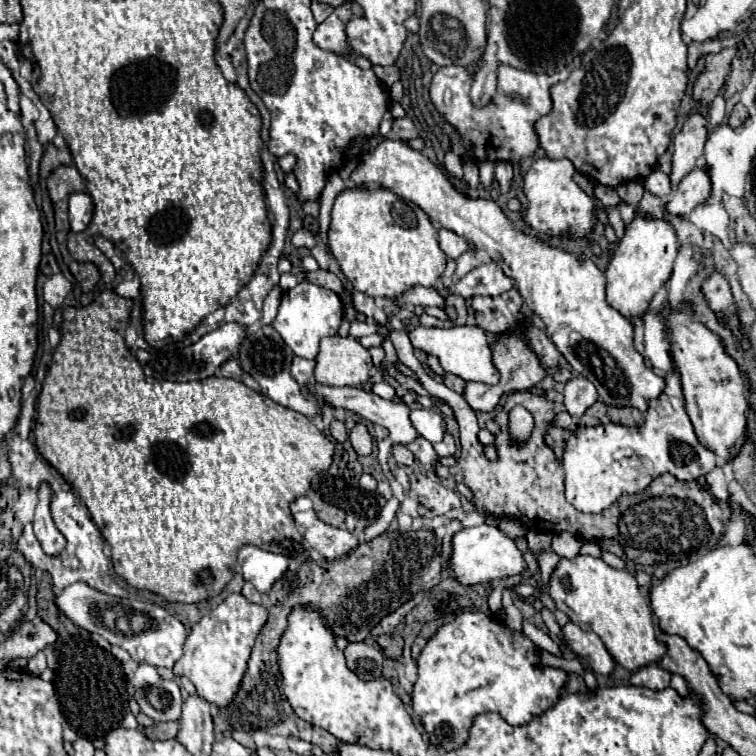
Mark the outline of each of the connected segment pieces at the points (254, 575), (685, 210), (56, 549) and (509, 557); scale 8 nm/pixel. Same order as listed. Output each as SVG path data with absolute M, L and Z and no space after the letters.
M246 545L238 551L238 565L244 579L250 581L262 595L266 595L274 581L286 571L288 557L264 551L256 545Z
M694 169L670 193L666 211L676 217L688 217L698 205L704 205L708 197L710 197L710 177L702 169Z
M42 485L38 491L38 507L34 515L34 533L36 539L40 541L42 549L50 557L58 557L64 551L66 539L64 535L56 529L52 517L50 517L50 487Z
M484 523L478 527L462 529L452 537L452 555L448 559L448 565L454 573L454 579L462 587L492 583L496 579L506 579L516 573L522 573L526 569L522 553L514 545L514 541L510 537L506 537L500 529L488 527Z

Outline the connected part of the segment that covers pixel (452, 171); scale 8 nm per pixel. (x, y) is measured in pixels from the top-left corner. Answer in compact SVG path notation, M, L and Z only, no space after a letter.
M446 153L444 167L446 167L446 171L448 171L450 177L462 179L462 163L460 163L460 157L458 157L458 155L454 155L454 153Z

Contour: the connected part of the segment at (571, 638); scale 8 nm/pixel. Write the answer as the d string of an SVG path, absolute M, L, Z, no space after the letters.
M568 623L564 629L564 637L568 641L568 647L582 657L596 673L602 675L610 675L616 667L616 661L612 659L612 655L608 653L608 649L604 647L604 643L600 641L600 637L592 631L582 631L578 625Z

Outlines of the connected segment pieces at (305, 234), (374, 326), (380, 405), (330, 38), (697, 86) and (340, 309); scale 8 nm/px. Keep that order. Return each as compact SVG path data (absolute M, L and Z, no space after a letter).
M298 229L294 235L292 235L292 245L298 249L298 247L308 247L308 249L312 249L314 245L316 245L316 241L314 241L314 235L310 233L310 231L306 231L306 229Z
M352 321L352 325L350 325L350 335L352 337L362 337L362 335L372 335L372 333L376 333L378 331L378 323L364 323L364 321Z
M308 381L306 389L308 389L314 397L322 399L322 401L324 401L326 405L330 405L330 407L346 409L346 411L350 411L352 415L356 415L356 417L360 417L360 419L364 419L364 421L368 421L368 423L382 425L382 427L388 429L388 438L377 444L378 460L385 477L389 481L393 481L395 477L388 465L388 455L391 452L392 446L396 443L410 443L410 441L414 441L414 439L418 437L416 429L412 427L412 423L410 423L410 419L408 419L410 409L408 409L404 403L394 403L394 401L380 399L378 395L374 395L374 393L366 393L366 391L360 389L360 387L328 387L328 385L320 385L320 383L316 383L316 381Z
M348 3L336 7L334 13L324 23L318 25L318 41L314 41L314 43L326 51L344 55L348 51L344 25L350 21L350 17L352 17L352 11L350 11Z
M722 49L720 53L706 57L704 71L698 75L692 91L692 99L696 103L708 107L716 99L718 91L726 81L726 75L730 71L730 61L734 59L734 55L736 49Z
M302 281L294 289L290 289L290 291L286 291L282 295L282 303L278 307L278 315L276 315L274 323L272 323L272 327L280 333L284 343L298 357L314 359L318 355L320 339L336 335L338 327L342 323L342 317L344 317L344 305L342 305L340 297L334 291L316 287L316 285L308 283L308 281Z

